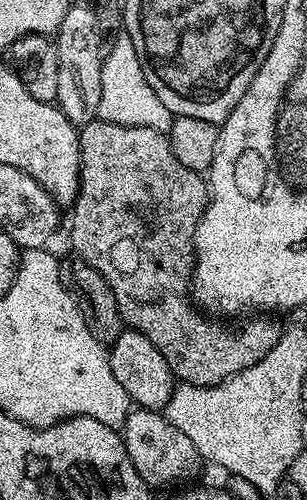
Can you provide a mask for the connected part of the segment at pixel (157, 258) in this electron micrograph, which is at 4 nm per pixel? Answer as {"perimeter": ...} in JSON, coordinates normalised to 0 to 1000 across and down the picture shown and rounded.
{"perimeter":[[[313,236],[300,246],[280,246],[277,252],[254,256],[261,282],[261,350],[257,382],[248,386],[238,420],[231,430],[231,486],[244,492],[241,508],[254,516],[277,520],[368,578],[368,594],[381,594],[381,618],[394,626],[404,648],[430,662],[456,662],[550,722],[550,738],[570,748],[573,760],[599,766],[625,766],[645,774],[691,774],[710,766],[730,766],[746,754],[811,738],[811,730],[837,730],[902,690],[915,668],[915,654],[896,646],[879,646],[879,636],[844,634],[857,638],[818,638],[808,646],[792,646],[782,654],[723,654],[713,646],[697,646],[697,636],[642,620],[625,592],[616,588],[616,576],[629,566],[629,544],[635,540],[635,460],[648,448],[648,438],[661,432],[661,420],[674,414],[681,396],[681,376],[668,364],[664,352],[629,338],[603,338],[577,314],[564,314],[557,280],[534,264],[482,254],[436,254],[433,250],[381,250],[329,236]]]}

